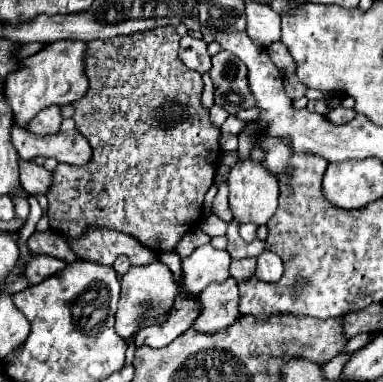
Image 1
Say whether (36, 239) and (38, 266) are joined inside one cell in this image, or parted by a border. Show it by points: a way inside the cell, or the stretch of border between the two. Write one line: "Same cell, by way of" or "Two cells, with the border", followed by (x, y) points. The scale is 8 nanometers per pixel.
Two cells, with the border (34, 256), (48, 255), (51, 257), (62, 259), (63, 261), (65, 261), (65, 263), (67, 263)

